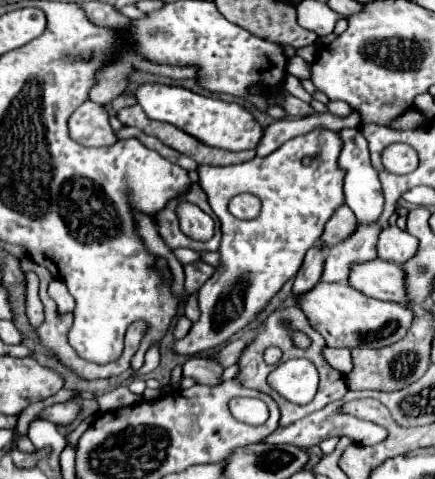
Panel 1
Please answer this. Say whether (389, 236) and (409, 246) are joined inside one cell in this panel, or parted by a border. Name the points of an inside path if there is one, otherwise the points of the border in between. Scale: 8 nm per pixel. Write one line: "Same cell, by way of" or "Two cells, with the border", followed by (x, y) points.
Same cell, by way of (399, 241)

